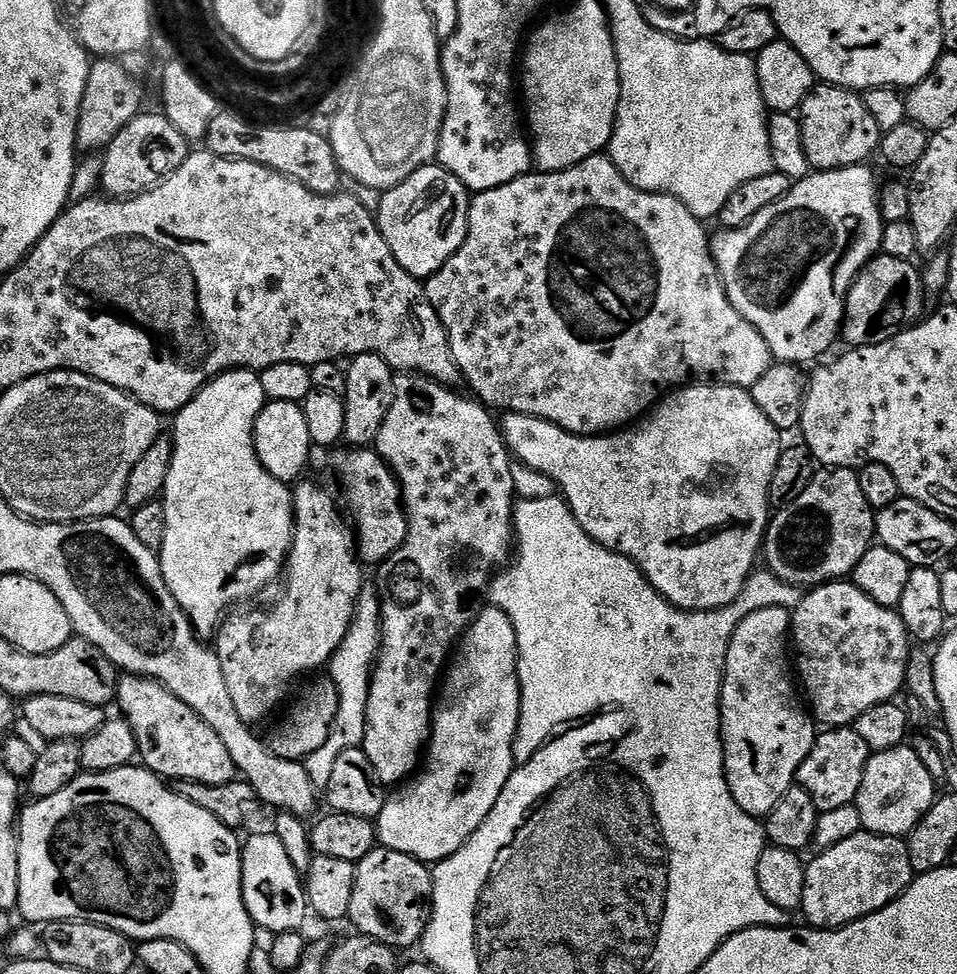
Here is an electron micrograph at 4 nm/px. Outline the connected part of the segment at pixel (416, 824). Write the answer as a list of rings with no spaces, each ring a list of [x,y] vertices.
[[[495,606],[487,607],[482,609],[477,616],[475,613],[474,619],[469,623],[468,631],[464,633],[459,641],[458,647],[455,649],[454,655],[443,673],[442,683],[439,685],[438,695],[434,700],[430,735],[426,741],[426,751],[422,756],[422,767],[407,783],[397,787],[393,791],[397,791],[393,796],[389,795],[385,799],[384,809],[380,811],[379,816],[374,821],[379,843],[383,847],[412,856],[415,860],[421,862],[439,862],[446,859],[447,856],[453,856],[476,833],[478,826],[482,826],[482,822],[488,817],[490,810],[494,810],[494,802],[498,802],[506,782],[512,777],[514,767],[512,746],[516,737],[516,726],[520,721],[520,684],[516,681],[516,631],[510,622],[510,618],[502,609]]]

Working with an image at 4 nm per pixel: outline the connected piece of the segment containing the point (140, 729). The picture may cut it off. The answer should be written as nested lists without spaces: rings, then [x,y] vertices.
[[[131,674],[119,681],[114,697],[120,703],[119,715],[128,723],[136,740],[138,760],[143,767],[165,781],[193,784],[230,784],[238,773],[222,738],[186,702],[160,687],[155,680]]]

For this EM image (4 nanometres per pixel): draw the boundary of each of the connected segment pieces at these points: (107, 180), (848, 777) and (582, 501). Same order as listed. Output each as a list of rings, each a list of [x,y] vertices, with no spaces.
[[[141,114],[132,119],[121,132],[103,149],[100,185],[112,198],[131,198],[147,192],[165,180],[190,154],[190,141],[181,132],[174,130],[167,116]]]
[[[853,727],[821,731],[810,754],[806,754],[802,766],[796,771],[795,783],[814,802],[817,813],[838,810],[855,801],[856,788],[868,765],[869,755],[867,746]]]
[[[693,382],[681,386],[665,395],[647,414],[640,417],[631,426],[602,436],[573,436],[570,432],[561,432],[545,420],[535,420],[533,416],[508,414],[503,417],[502,435],[509,453],[513,452],[521,460],[525,469],[541,477],[547,477],[558,489],[559,495],[568,506],[568,511],[576,520],[576,525],[590,537],[611,552],[617,552],[632,561],[643,579],[652,585],[655,592],[671,607],[686,612],[713,612],[738,598],[745,582],[754,571],[752,563],[758,560],[764,542],[764,531],[768,529],[770,509],[768,507],[768,487],[774,466],[782,451],[781,433],[768,421],[766,414],[758,410],[751,391],[735,388],[729,384],[702,384]]]

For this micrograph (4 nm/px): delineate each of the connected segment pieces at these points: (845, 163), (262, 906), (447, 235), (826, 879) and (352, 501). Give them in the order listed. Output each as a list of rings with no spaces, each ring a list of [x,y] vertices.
[[[824,90],[828,92],[813,91],[804,100],[798,109],[800,125],[798,131],[801,136],[801,146],[804,157],[808,160],[812,170],[822,172],[835,172],[838,168],[853,168],[856,164],[864,164],[867,156],[877,151],[880,146],[881,130],[868,116],[864,109],[864,101],[852,90]]]
[[[271,831],[260,832],[242,844],[240,853],[240,890],[248,917],[257,929],[279,934],[294,932],[306,916],[306,893],[296,874],[293,857],[289,856],[279,837]]]
[[[439,166],[419,168],[398,186],[387,189],[374,212],[376,227],[390,254],[401,270],[417,282],[442,270],[464,241],[464,228],[461,221],[456,221],[456,200],[448,189],[449,180],[448,173]]]
[[[855,832],[846,842],[825,848],[804,870],[804,889],[799,911],[817,930],[845,928],[856,920],[882,910],[904,893],[914,879],[908,857],[908,845],[898,836],[875,836],[873,832]]]
[[[352,450],[349,456],[338,457],[336,464],[348,472],[344,476],[344,492],[348,495],[348,508],[352,511],[351,523],[359,555],[365,565],[379,566],[400,548],[408,532],[408,520],[398,499],[396,477],[388,465],[370,450]]]

